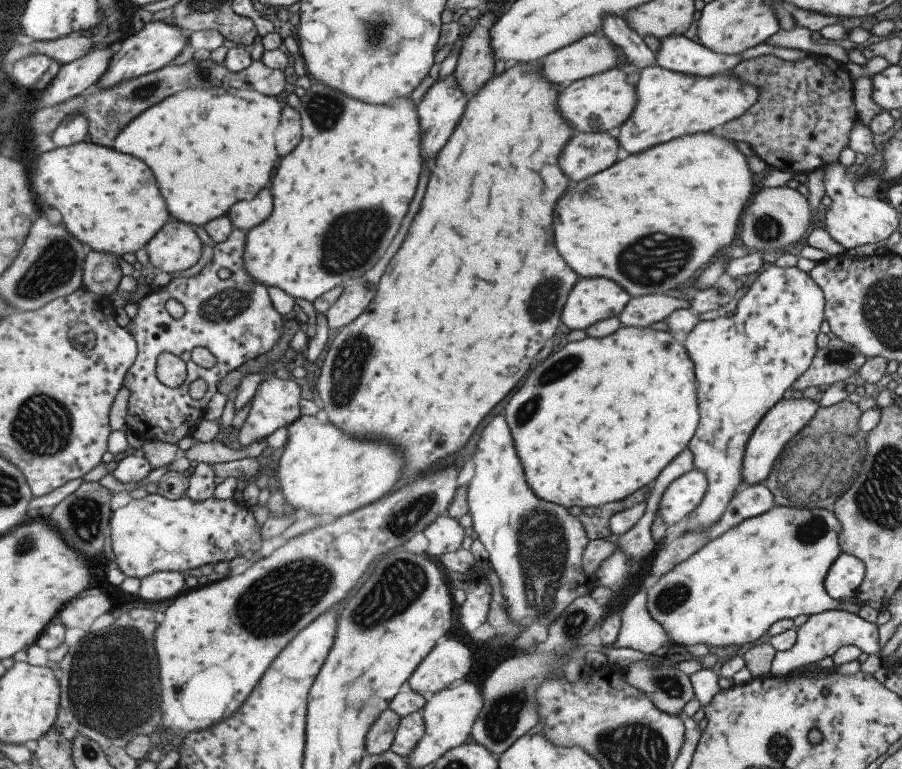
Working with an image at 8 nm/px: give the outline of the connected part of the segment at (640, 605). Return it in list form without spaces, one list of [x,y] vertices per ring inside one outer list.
[[[639,586],[620,612],[620,627],[611,648],[632,648],[655,656],[670,646],[670,638],[662,626],[650,618],[646,590],[645,586]]]

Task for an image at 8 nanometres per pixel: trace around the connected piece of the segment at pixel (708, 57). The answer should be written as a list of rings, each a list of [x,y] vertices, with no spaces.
[[[669,35],[658,39],[659,47],[654,52],[654,62],[661,68],[708,77],[727,73],[743,61],[740,54],[716,53],[684,35]]]

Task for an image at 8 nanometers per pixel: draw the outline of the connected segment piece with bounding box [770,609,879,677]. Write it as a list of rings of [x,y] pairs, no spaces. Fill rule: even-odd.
[[[831,609],[809,615],[801,626],[796,627],[796,641],[786,651],[774,651],[770,674],[775,677],[790,676],[791,672],[815,664],[825,656],[831,656],[840,646],[853,645],[865,654],[878,654],[878,630],[875,623],[861,619],[855,613]]]

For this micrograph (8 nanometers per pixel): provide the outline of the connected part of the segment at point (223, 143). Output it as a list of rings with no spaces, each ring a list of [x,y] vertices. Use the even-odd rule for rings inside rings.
[[[191,87],[169,96],[132,120],[120,132],[114,147],[144,160],[153,169],[174,220],[205,226],[227,215],[235,204],[253,200],[269,182],[277,164],[274,132],[279,114],[282,114],[279,102],[254,89]]]

